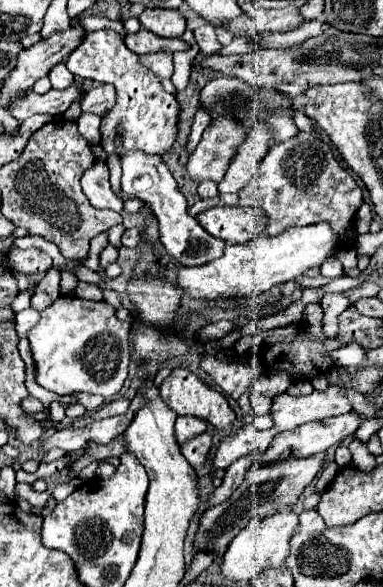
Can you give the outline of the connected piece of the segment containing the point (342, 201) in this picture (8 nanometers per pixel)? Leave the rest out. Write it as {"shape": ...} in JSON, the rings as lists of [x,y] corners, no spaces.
{"shape":[[[299,132],[295,138],[269,150],[257,174],[239,190],[239,206],[253,206],[267,216],[265,234],[279,234],[289,226],[327,220],[341,242],[357,206],[361,206],[361,188],[333,158],[331,146],[319,134]]]}

